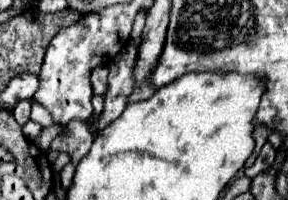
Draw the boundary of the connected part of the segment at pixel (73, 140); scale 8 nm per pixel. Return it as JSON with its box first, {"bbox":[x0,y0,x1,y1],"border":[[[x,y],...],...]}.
{"bbox":[51,121,93,165],"border":[[[71,121],[67,123],[67,133],[61,133],[51,145],[51,151],[67,151],[71,155],[71,163],[77,165],[89,151],[93,143],[93,135],[85,121]]]}

